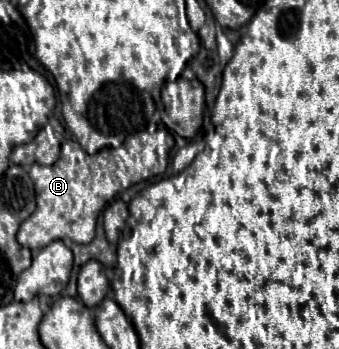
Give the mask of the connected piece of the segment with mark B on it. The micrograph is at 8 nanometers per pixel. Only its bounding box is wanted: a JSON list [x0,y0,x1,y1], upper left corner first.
[18,128,174,250]

